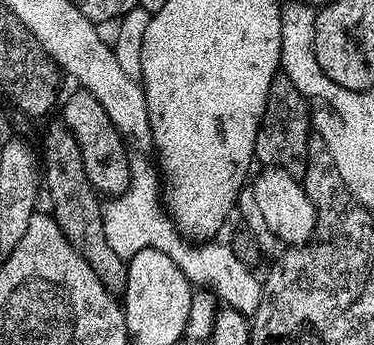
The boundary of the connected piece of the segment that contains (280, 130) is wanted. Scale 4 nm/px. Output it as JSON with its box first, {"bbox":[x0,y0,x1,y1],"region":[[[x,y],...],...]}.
{"bbox":[255,74,311,179],"region":[[[287,74],[275,75],[270,85],[270,96],[266,100],[266,110],[262,124],[258,126],[255,141],[255,158],[264,167],[280,167],[294,178],[302,179],[307,163],[308,140],[311,137],[310,106],[301,92],[289,80]]]}

